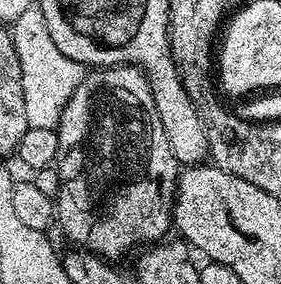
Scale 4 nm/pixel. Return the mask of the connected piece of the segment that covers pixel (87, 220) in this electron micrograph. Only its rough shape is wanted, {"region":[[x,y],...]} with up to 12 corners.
{"region":[[140,68],[66,103],[56,220],[116,263],[174,225],[182,163]]}

